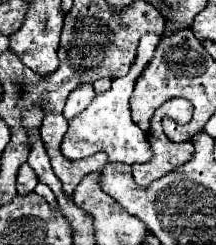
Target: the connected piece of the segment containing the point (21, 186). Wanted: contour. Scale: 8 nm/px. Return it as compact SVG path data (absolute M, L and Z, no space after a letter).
M27 163L21 165L17 174L17 193L25 195L31 193L38 184L38 178L35 172L29 167Z

